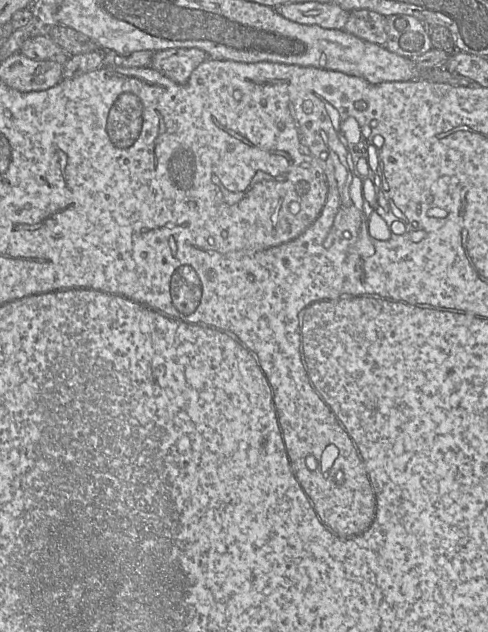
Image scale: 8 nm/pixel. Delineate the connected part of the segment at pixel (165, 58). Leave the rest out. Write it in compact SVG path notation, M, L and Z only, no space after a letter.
M172 48L155 52L149 67L184 85L194 69L207 59L207 54L197 48Z

